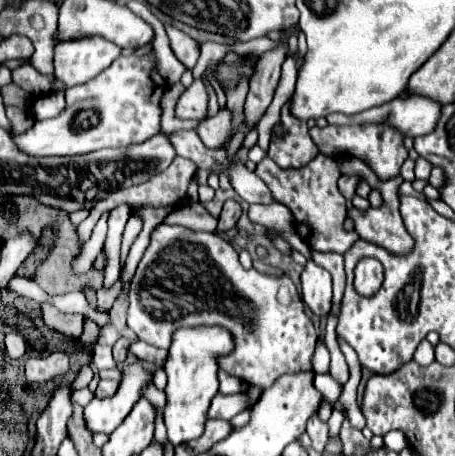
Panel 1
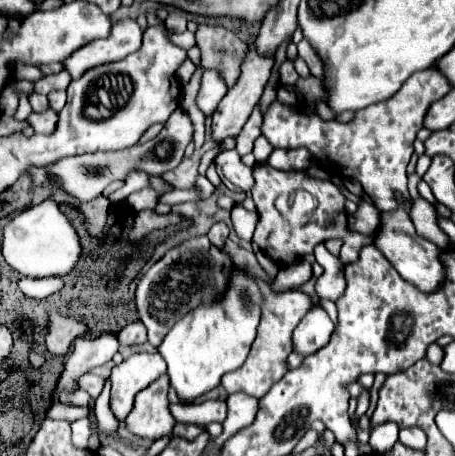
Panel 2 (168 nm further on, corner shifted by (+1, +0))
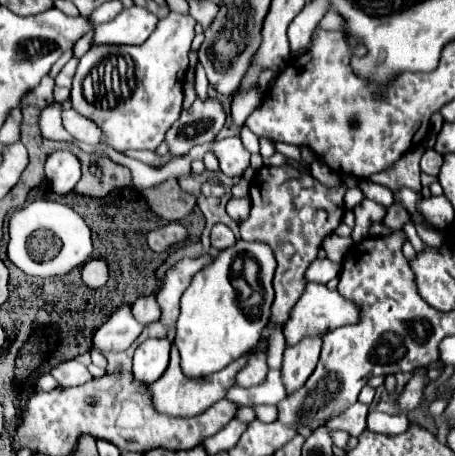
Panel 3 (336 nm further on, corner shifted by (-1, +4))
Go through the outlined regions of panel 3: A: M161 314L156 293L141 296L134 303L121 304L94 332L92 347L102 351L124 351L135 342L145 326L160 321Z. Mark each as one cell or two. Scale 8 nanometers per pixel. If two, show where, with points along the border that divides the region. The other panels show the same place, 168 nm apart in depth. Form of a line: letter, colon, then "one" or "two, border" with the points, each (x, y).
A: two, border (132, 303), (132, 314), (143, 327)

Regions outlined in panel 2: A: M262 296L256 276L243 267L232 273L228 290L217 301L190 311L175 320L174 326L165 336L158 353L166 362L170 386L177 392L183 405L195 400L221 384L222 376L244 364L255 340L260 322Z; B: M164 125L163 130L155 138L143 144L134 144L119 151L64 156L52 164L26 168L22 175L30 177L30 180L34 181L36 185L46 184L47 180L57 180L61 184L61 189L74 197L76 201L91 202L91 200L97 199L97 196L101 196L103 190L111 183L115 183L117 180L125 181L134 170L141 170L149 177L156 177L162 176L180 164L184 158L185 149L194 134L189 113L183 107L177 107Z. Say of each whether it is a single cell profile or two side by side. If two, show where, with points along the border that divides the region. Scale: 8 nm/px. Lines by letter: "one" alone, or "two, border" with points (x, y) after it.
A: one
B: one

